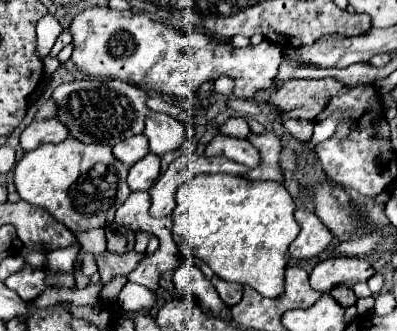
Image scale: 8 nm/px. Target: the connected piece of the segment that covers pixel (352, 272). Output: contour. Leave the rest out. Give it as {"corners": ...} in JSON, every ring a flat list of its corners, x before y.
{"corners":[[327,258,315,264,311,270,311,288,329,292,335,286,353,288,357,282,367,282,375,270,367,260,361,258]]}

